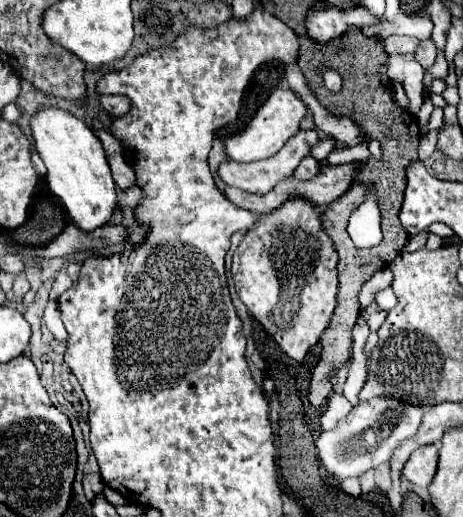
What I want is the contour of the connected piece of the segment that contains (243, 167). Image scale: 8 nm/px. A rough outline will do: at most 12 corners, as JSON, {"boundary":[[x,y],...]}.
{"boundary":[[314,129],[300,130],[272,157],[256,163],[228,159],[226,185],[264,195],[318,143]]}

